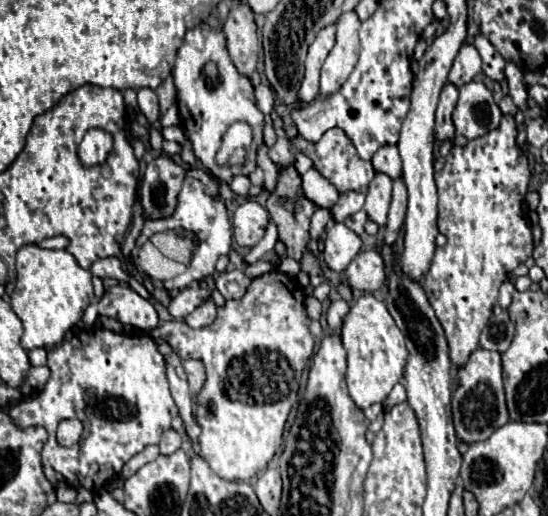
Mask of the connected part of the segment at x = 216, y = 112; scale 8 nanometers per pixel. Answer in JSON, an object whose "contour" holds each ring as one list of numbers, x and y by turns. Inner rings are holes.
{"contour":[[209,17,201,27,189,29,181,49,177,51,177,61,173,67,173,81,177,87,177,107,179,107,179,125,185,131,185,137,193,145,195,157,211,169,217,177,221,177,227,185,231,185,231,179,235,175,249,175,257,167,257,149,261,147,259,141,263,141,263,129,259,129,259,109,255,107,255,97,253,97,253,85,247,77,239,75,235,65,231,63,225,47,225,37,217,29,217,19],[207,61,215,61,219,67,219,83,215,89,209,89,205,83,203,67],[235,121,245,121,253,129,253,145,247,153,247,163,245,167,219,167,215,161,215,153,221,145,221,135,227,131,227,127]]}

